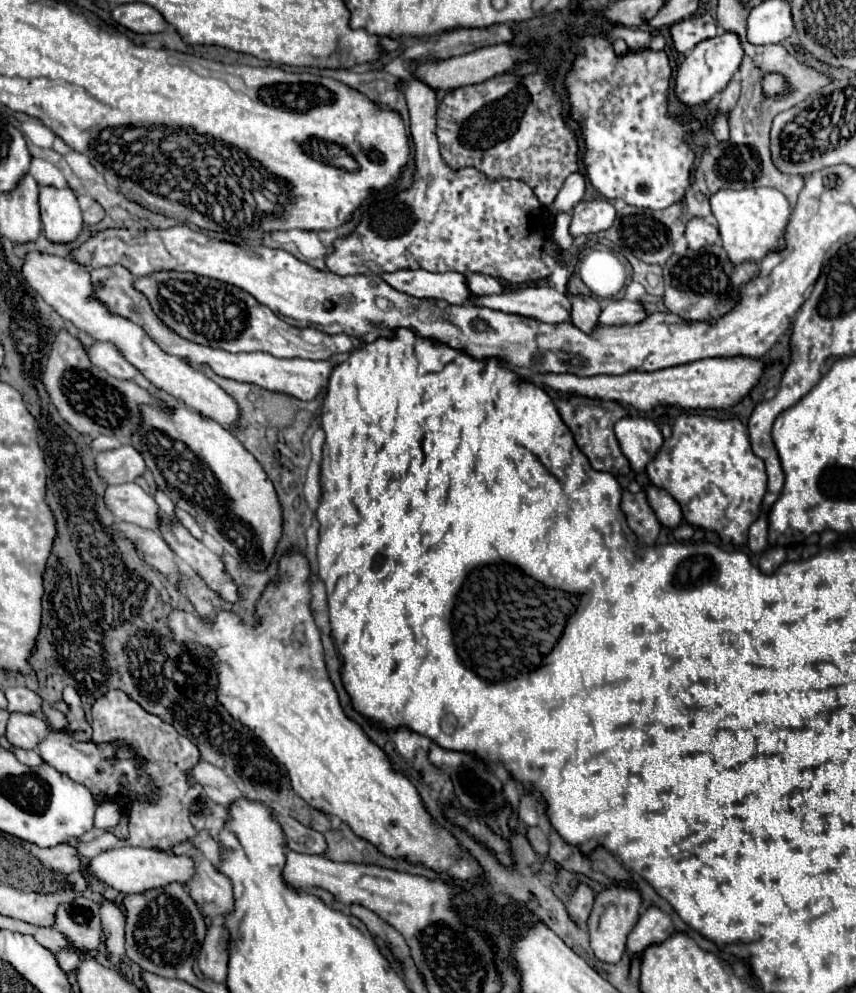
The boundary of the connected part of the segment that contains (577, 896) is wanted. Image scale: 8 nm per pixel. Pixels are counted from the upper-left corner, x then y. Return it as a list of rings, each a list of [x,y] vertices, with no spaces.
[[[581,884],[581,886],[575,890],[575,894],[571,896],[571,900],[569,900],[569,904],[567,904],[567,912],[569,912],[569,916],[571,916],[571,920],[573,920],[575,924],[587,922],[589,912],[591,912],[591,906],[593,906],[593,900],[595,900],[595,896],[593,896],[593,892],[591,892],[589,886]]]

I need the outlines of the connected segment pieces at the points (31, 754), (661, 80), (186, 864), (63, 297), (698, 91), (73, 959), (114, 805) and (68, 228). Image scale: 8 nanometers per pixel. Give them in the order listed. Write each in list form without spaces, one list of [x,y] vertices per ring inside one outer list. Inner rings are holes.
[[[11,748],[11,752],[15,754],[15,758],[25,764],[25,766],[39,766],[43,764],[43,760],[39,758],[39,754],[35,754],[35,750],[23,750],[23,748]]]
[[[593,36],[577,38],[573,50],[577,52],[577,58],[575,68],[567,76],[567,90],[571,100],[571,116],[583,124],[583,136],[587,142],[583,156],[587,180],[607,200],[621,198],[639,208],[663,210],[679,202],[691,184],[691,166],[695,160],[695,154],[685,142],[685,134],[689,130],[697,130],[701,124],[697,120],[691,124],[681,124],[677,118],[667,116],[667,90],[671,78],[667,54],[663,50],[641,50],[617,56],[605,38]]]
[[[133,846],[103,850],[93,856],[87,864],[87,872],[101,884],[115,888],[123,894],[135,894],[143,890],[151,890],[155,886],[167,886],[167,882],[187,882],[187,874],[191,874],[191,858],[175,856],[171,852],[161,850],[143,850]]]
[[[31,252],[23,264],[23,276],[61,318],[87,332],[93,340],[111,342],[129,364],[133,364],[149,382],[153,382],[153,386],[175,394],[175,398],[183,398],[183,402],[187,402],[191,410],[199,410],[199,414],[207,414],[207,418],[215,418],[223,426],[231,426],[231,422],[239,418],[237,402],[225,390],[219,390],[219,386],[211,382],[211,378],[191,368],[179,356],[163,352],[139,324],[109,312],[109,308],[95,296],[91,274],[85,266],[59,256]]]
[[[721,34],[715,38],[709,38],[707,42],[699,42],[683,60],[683,64],[677,68],[675,76],[675,96],[685,106],[699,106],[709,100],[713,100],[733,78],[733,74],[739,70],[743,58],[743,48],[739,46],[739,38],[735,34]]]
[[[61,950],[61,952],[55,954],[55,958],[57,958],[57,964],[59,964],[65,972],[75,970],[77,964],[79,964],[79,954],[73,952],[73,950]]]
[[[103,800],[95,810],[95,826],[101,830],[113,828],[121,822],[121,804],[117,800]]]
[[[43,186],[39,190],[43,234],[53,244],[75,242],[83,228],[81,208],[71,188]]]

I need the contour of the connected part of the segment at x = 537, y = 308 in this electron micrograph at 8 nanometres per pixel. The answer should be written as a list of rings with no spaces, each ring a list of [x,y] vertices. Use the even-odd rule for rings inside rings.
[[[551,286],[511,288],[501,294],[469,296],[469,304],[487,306],[491,310],[501,310],[505,314],[539,318],[541,322],[551,322],[551,324],[569,322],[567,314],[571,312],[571,302],[567,294],[561,294]]]

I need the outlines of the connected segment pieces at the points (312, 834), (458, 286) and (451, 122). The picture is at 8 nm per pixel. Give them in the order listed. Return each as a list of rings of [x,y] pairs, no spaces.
[[[275,814],[275,818],[279,820],[279,824],[281,824],[283,832],[285,832],[289,850],[301,852],[301,854],[317,854],[317,856],[327,852],[327,842],[325,842],[323,834],[299,824],[291,816]]]
[[[397,270],[381,274],[383,280],[405,294],[415,298],[435,298],[451,304],[467,304],[467,286],[463,286],[463,276],[455,272],[435,274],[427,270]]]
[[[551,72],[523,78],[499,74],[487,82],[449,92],[437,106],[437,138],[445,162],[455,170],[473,166],[491,180],[523,180],[535,190],[539,202],[549,206],[565,178],[579,168],[577,136],[563,118],[563,104],[549,76]]]

